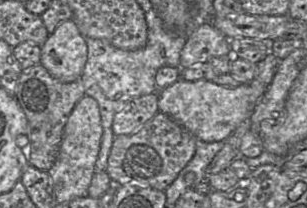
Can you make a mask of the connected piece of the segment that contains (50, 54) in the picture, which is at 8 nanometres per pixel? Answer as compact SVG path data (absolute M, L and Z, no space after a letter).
M72 19L61 23L41 46L41 61L55 79L69 83L81 78L87 44Z

